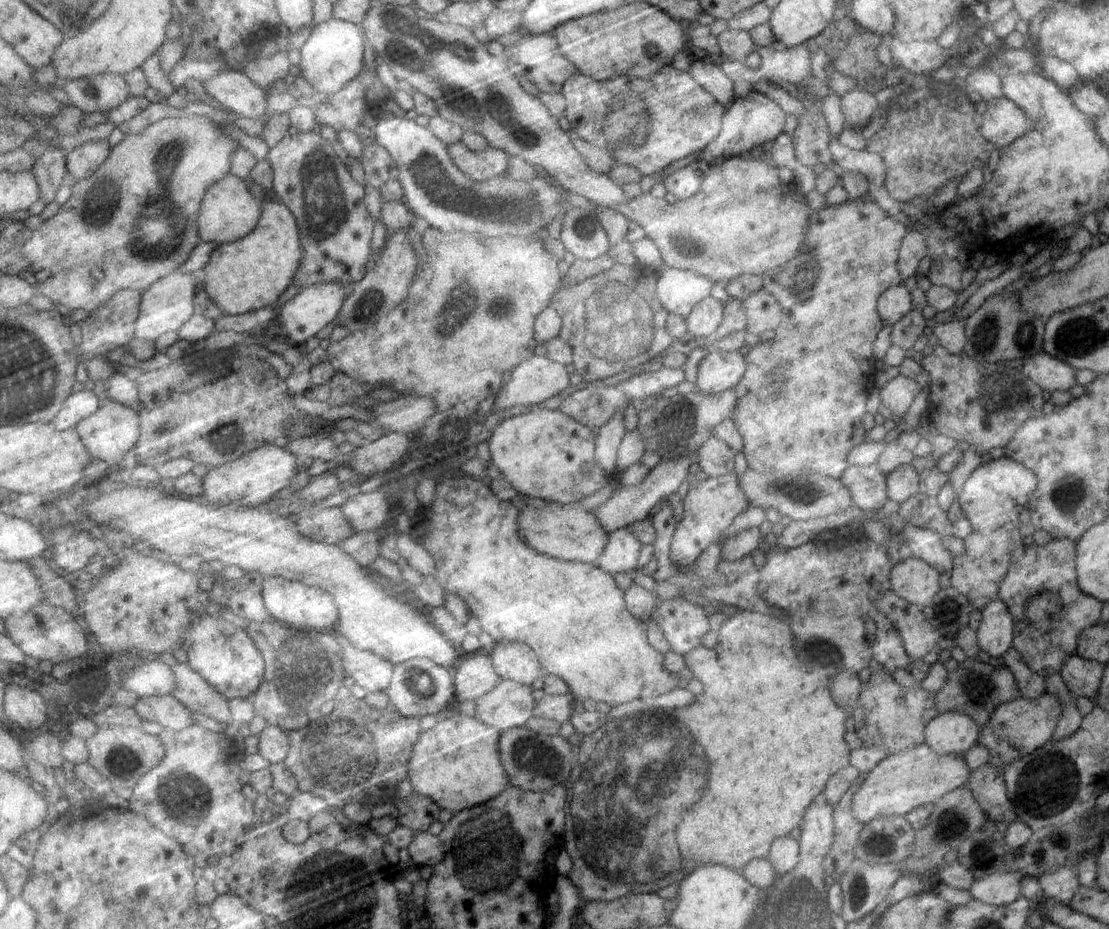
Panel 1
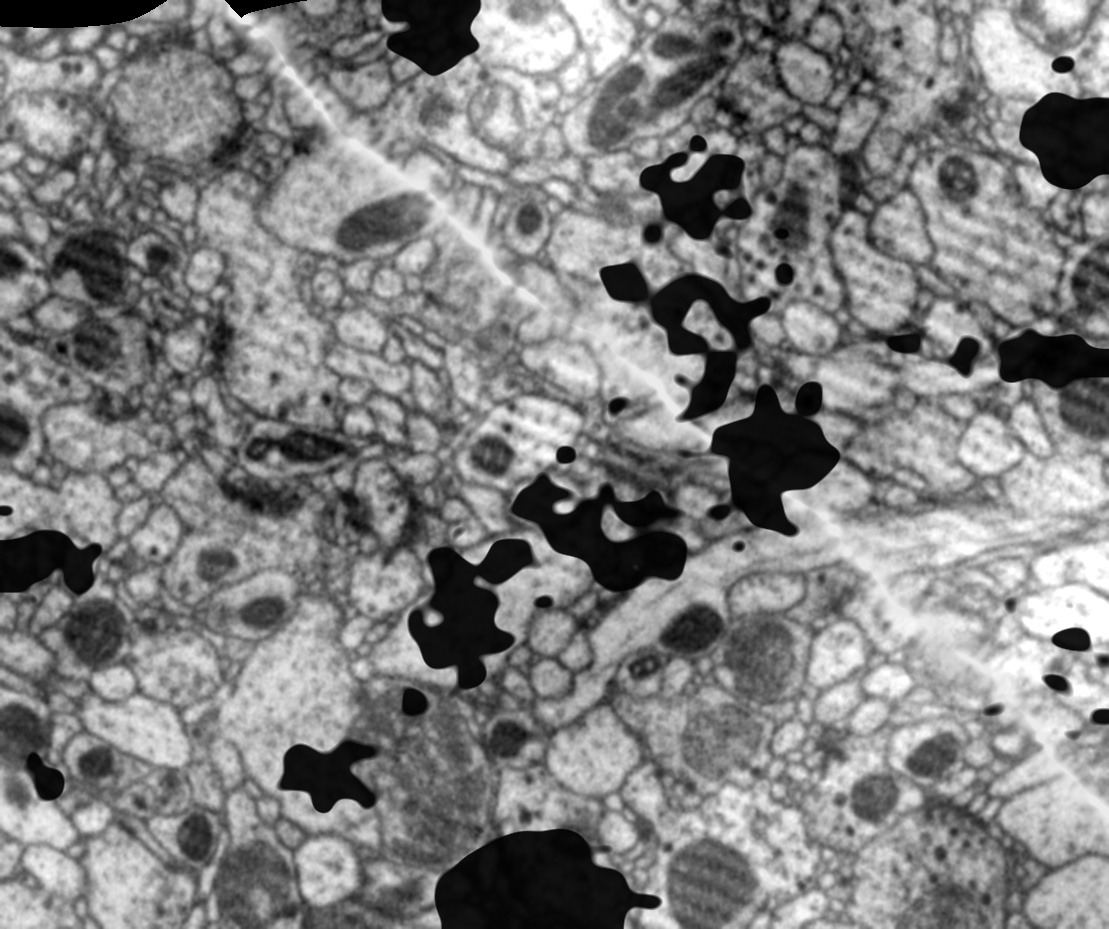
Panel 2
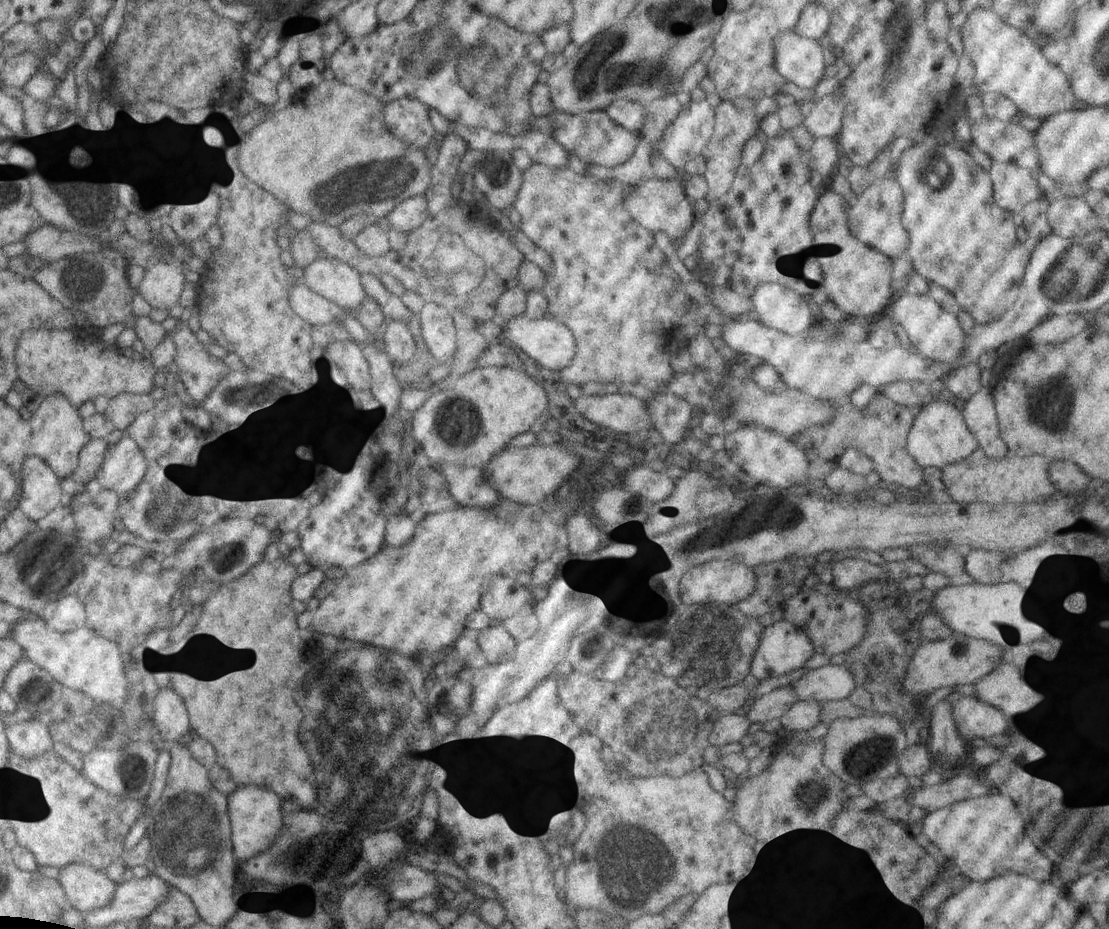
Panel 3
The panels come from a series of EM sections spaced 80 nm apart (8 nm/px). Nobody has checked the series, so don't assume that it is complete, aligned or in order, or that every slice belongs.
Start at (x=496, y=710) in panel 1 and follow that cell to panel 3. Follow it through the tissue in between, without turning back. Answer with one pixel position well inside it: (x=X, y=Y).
(x=496, y=646)

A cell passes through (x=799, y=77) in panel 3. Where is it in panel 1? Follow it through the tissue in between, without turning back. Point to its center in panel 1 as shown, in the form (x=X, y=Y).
(x=333, y=57)

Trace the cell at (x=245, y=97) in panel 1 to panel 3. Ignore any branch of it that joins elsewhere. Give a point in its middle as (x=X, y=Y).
(x=824, y=120)

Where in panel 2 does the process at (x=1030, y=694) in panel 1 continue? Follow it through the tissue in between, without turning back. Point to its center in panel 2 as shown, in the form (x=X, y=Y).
(x=59, y=601)

